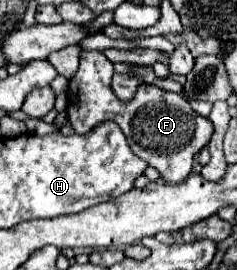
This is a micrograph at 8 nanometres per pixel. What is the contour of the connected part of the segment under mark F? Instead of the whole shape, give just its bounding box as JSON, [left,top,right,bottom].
[66,51,214,183]

